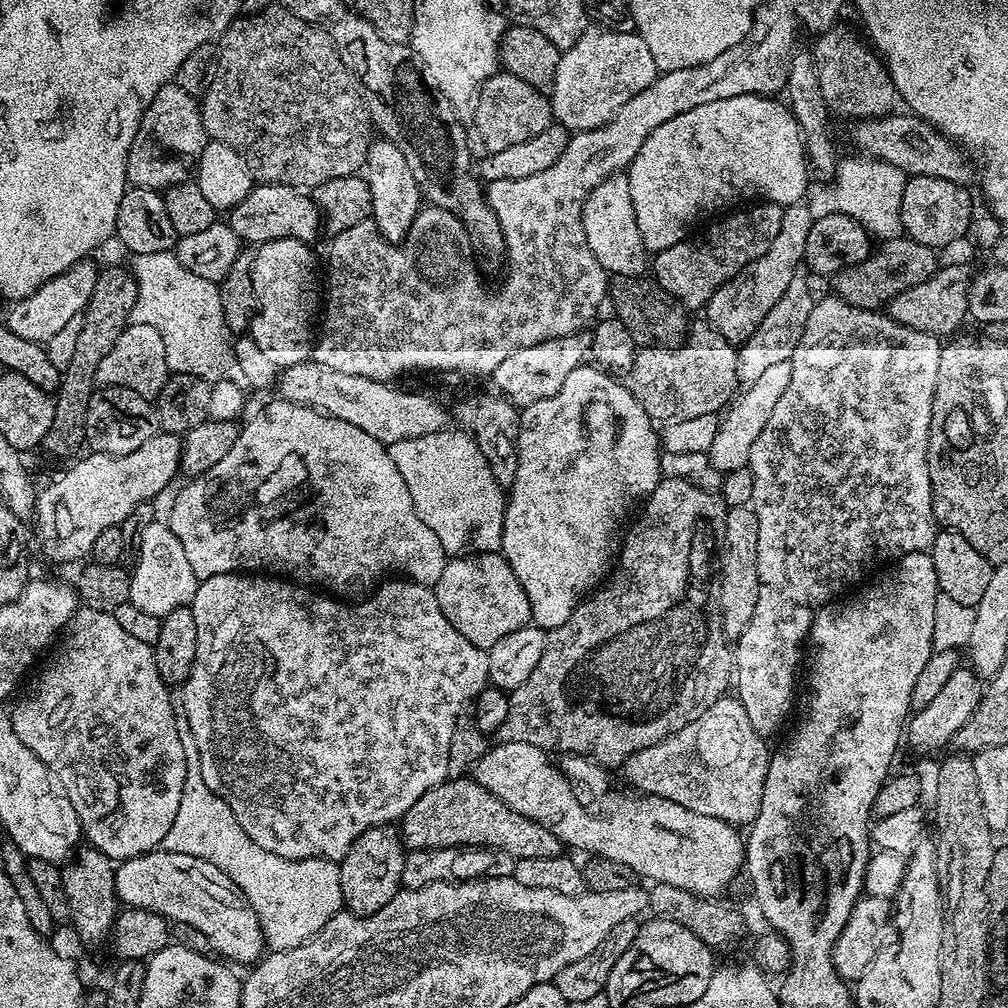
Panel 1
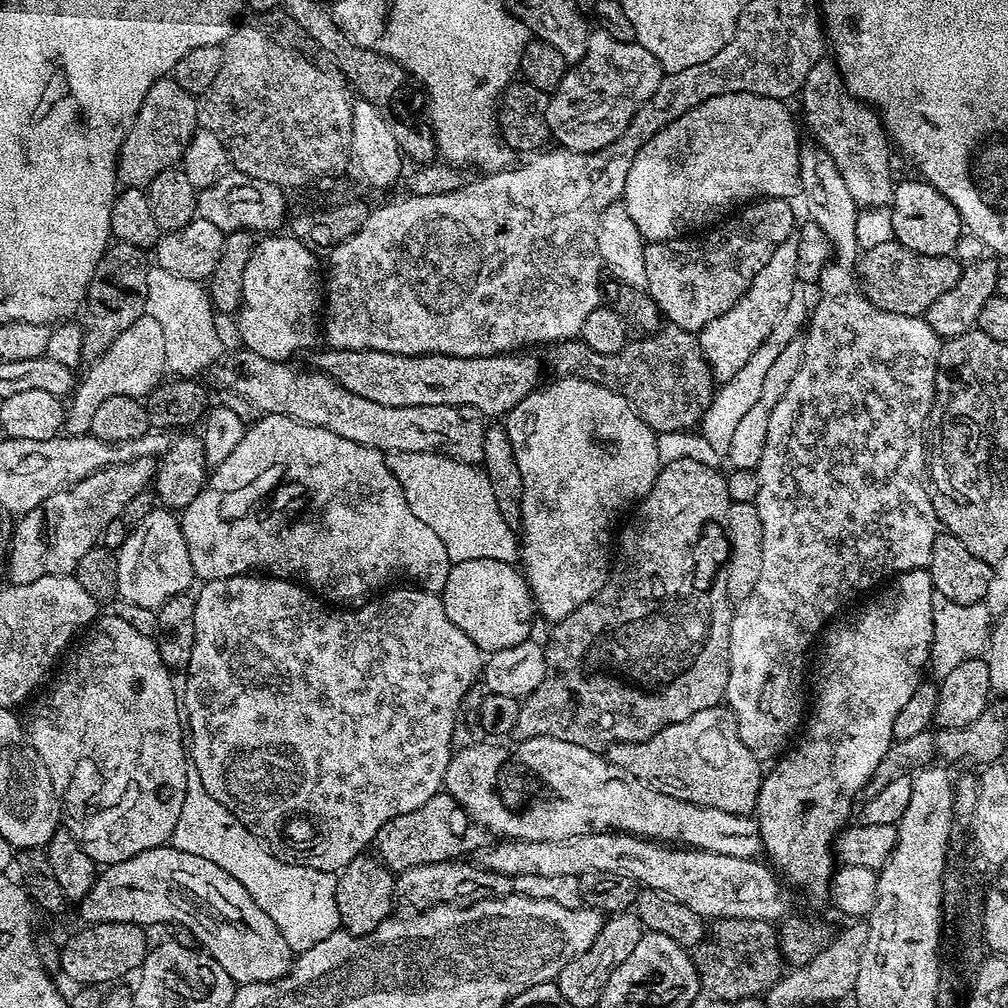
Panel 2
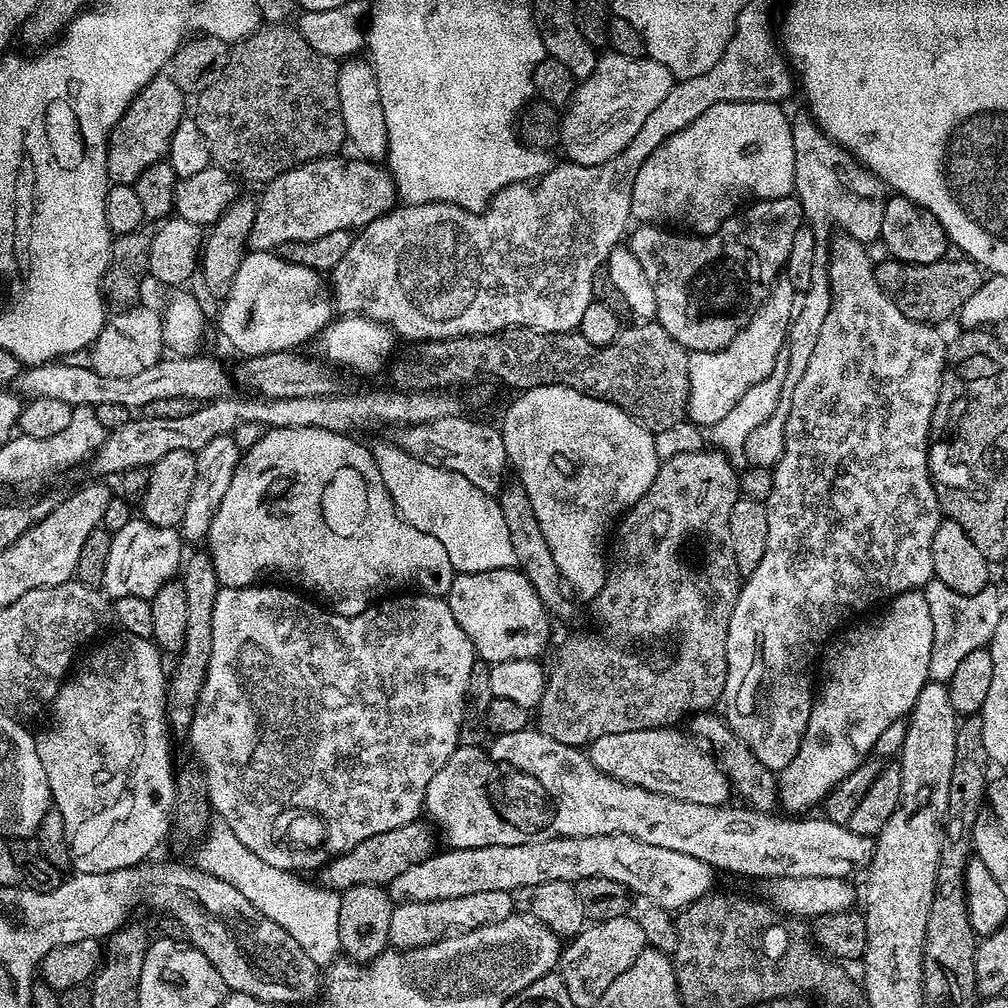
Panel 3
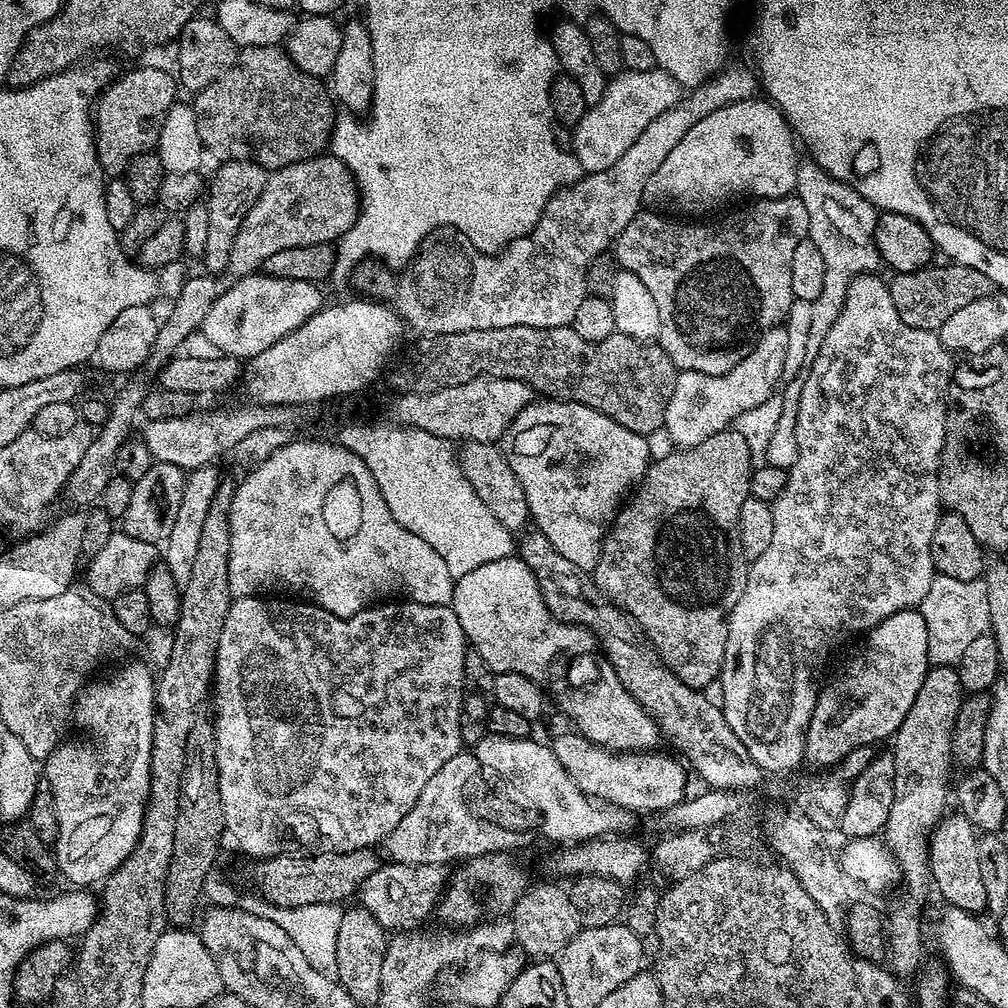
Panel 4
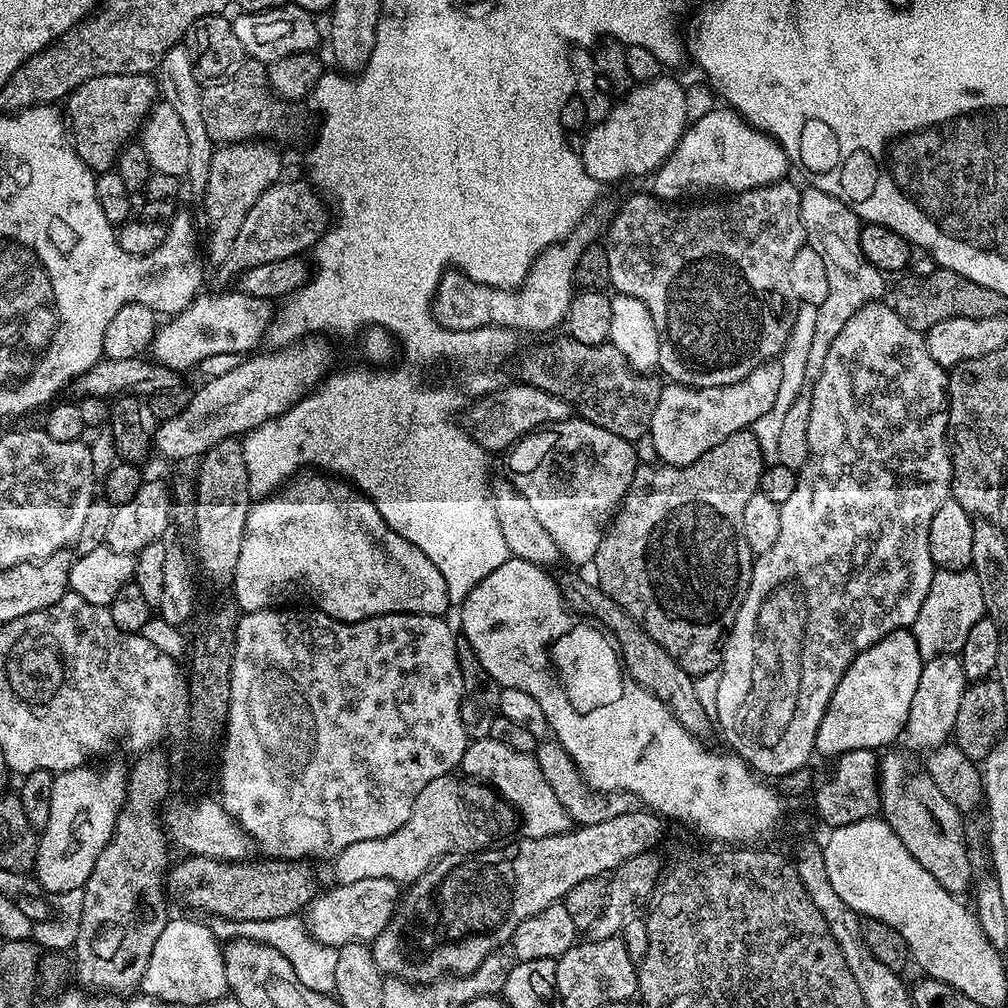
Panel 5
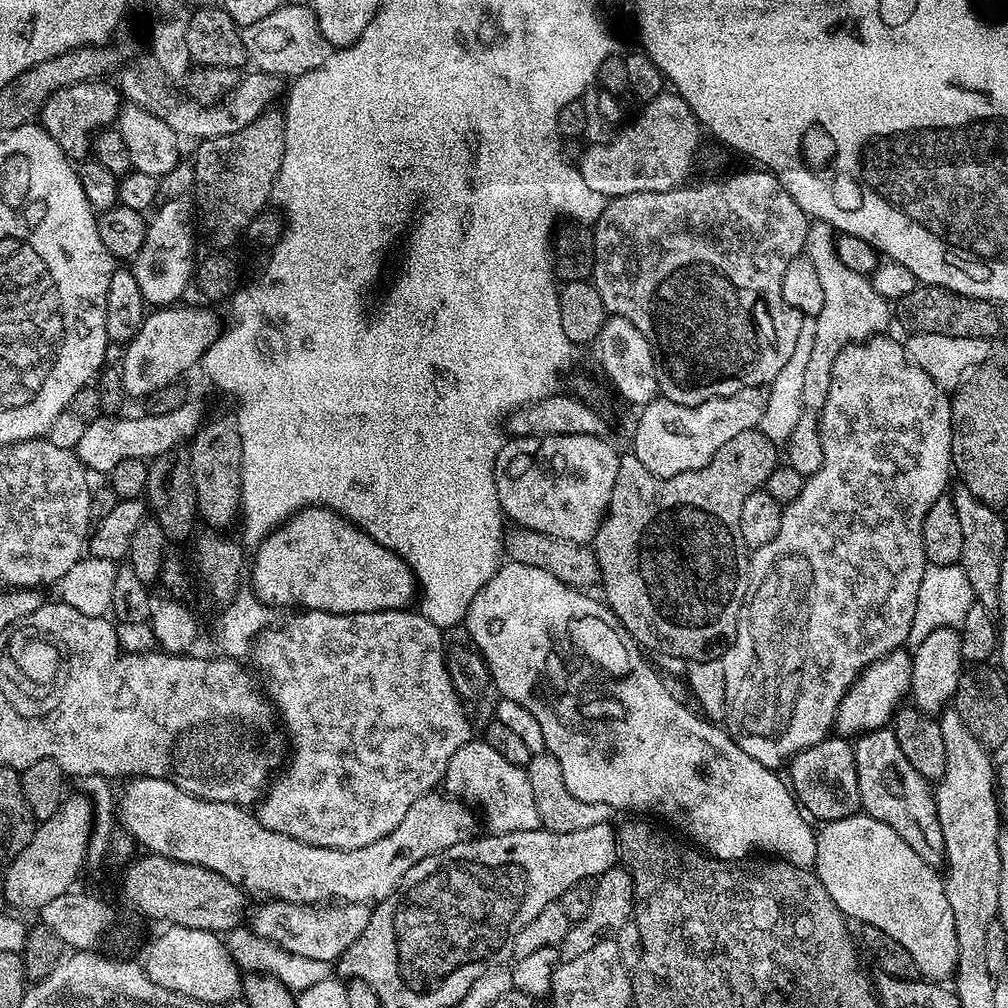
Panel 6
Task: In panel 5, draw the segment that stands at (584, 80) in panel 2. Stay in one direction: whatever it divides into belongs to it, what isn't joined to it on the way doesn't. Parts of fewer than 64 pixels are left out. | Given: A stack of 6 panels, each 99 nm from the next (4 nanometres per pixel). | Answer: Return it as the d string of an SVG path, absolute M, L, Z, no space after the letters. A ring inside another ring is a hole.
M662 74L656 80L632 86L621 100L619 97L613 103L612 109L604 120L595 121L587 129L589 132L584 140L584 148L579 149L580 161L586 166L586 174L601 182L624 180L627 176L651 177L656 169L667 162L668 155L678 146L678 142L684 136L684 129L689 123L688 96L684 93L683 86L678 81L671 80L668 74Z

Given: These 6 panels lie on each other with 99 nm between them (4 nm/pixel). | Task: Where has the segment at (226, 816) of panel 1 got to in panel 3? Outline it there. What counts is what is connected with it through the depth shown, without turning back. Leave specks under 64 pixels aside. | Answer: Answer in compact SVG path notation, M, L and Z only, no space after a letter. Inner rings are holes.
M216 822L209 827L207 835L200 840L195 849L195 863L203 872L209 872L222 882L230 882L234 890L242 893L255 908L270 922L278 922L302 950L318 966L327 966L337 959L340 952L338 938L338 906L340 893L321 886L319 883L304 880L303 875L287 872L278 866L270 866L270 862L262 862L254 850L246 850L242 842L238 842L234 830L230 830L222 822Z

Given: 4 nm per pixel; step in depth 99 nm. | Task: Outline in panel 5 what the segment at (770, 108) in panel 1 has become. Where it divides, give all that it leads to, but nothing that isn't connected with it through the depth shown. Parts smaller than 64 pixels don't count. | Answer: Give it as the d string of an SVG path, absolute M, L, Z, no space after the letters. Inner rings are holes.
M719 107L697 120L695 117L684 129L684 136L667 162L656 169L650 180L650 192L657 200L684 202L689 198L735 194L776 184L789 175L790 157L777 140L747 124L738 113Z

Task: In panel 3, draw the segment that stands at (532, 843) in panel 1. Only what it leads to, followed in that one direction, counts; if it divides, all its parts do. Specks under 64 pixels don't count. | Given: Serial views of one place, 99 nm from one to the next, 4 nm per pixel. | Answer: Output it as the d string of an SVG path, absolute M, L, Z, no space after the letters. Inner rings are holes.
M417 822L398 826L394 830L386 830L382 834L374 834L374 838L366 838L366 842L358 842L354 850L344 852L341 856L333 856L323 868L319 869L319 883L339 893L347 888L356 888L359 884L387 886L398 874L402 874L402 870L410 870L410 866L433 855L433 829L429 828L424 822Z

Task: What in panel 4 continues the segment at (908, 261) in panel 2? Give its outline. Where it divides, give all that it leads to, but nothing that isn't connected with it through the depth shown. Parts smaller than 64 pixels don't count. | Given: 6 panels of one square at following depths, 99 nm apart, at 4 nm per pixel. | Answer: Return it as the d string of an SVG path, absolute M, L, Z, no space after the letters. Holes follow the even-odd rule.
M955 262L945 265L945 268L929 266L913 272L898 272L891 277L893 280L888 284L890 298L894 298L894 310L898 310L898 318L902 318L906 326L936 332L942 326L942 322L946 322L946 318L950 318L957 310L962 310L962 306L978 302L994 290L986 274L978 274L978 270Z

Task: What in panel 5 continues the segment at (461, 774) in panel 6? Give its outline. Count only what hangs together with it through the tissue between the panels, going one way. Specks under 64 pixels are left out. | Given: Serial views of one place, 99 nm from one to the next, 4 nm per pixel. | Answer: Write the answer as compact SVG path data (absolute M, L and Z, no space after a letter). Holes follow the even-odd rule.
M491 738L473 740L460 759L459 771L465 777L477 776L478 779L493 784L500 791L501 801L505 805L510 802L519 804L525 815L525 822L518 827L521 837L546 838L556 832L569 831L568 812L562 802L558 802L554 790L550 790L550 784L543 777L542 770L538 770L538 762L533 753L510 750L510 746L502 746L502 742Z

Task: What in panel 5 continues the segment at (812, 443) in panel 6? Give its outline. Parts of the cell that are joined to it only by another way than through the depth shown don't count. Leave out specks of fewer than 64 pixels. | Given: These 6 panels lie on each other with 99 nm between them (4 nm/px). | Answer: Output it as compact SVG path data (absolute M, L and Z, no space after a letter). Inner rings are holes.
M808 186L800 193L800 209L802 210L802 226L807 247L818 250L826 266L826 278L830 281L830 291L826 294L826 302L815 309L816 321L812 324L812 337L806 345L806 374L802 378L802 386L798 386L798 394L794 394L794 402L790 402L790 410L782 421L778 434L778 462L782 466L790 466L799 470L808 457L806 442L806 422L810 420L810 398L812 387L822 370L822 362L826 362L826 350L830 350L830 342L838 338L838 330L854 318L856 311L863 304L870 304L881 299L884 292L885 273L880 272L860 252L860 229L862 221L840 201L839 196L831 196L822 190Z

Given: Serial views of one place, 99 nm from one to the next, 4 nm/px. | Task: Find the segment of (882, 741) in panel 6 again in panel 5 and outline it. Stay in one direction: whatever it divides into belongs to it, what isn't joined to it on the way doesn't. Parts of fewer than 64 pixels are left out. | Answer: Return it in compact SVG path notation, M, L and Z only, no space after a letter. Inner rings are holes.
M885 751L878 760L878 783L880 786L880 812L882 819L902 838L902 846L922 862L925 870L934 874L938 886L953 894L969 891L974 880L968 865L968 848L964 845L964 828L960 825L961 809L954 807L950 798L934 786L927 772L903 772L908 760L900 752Z

